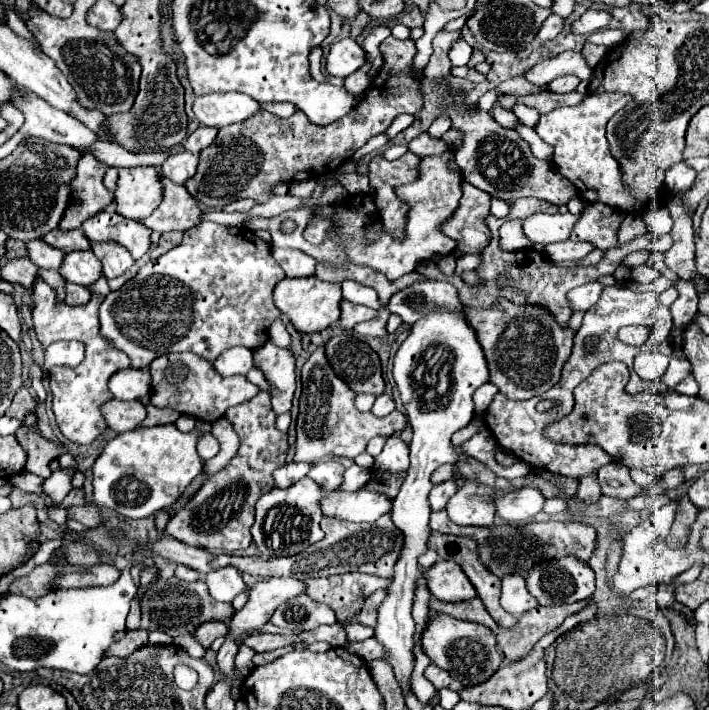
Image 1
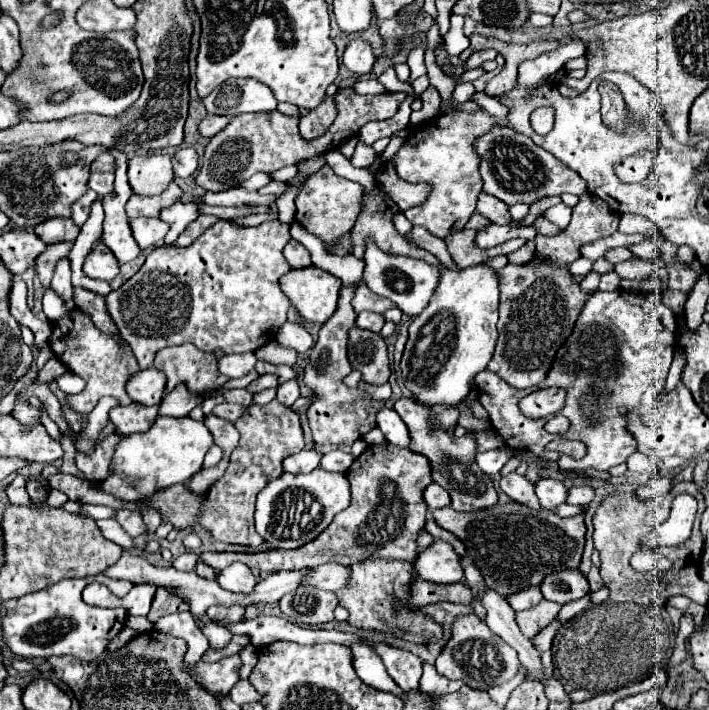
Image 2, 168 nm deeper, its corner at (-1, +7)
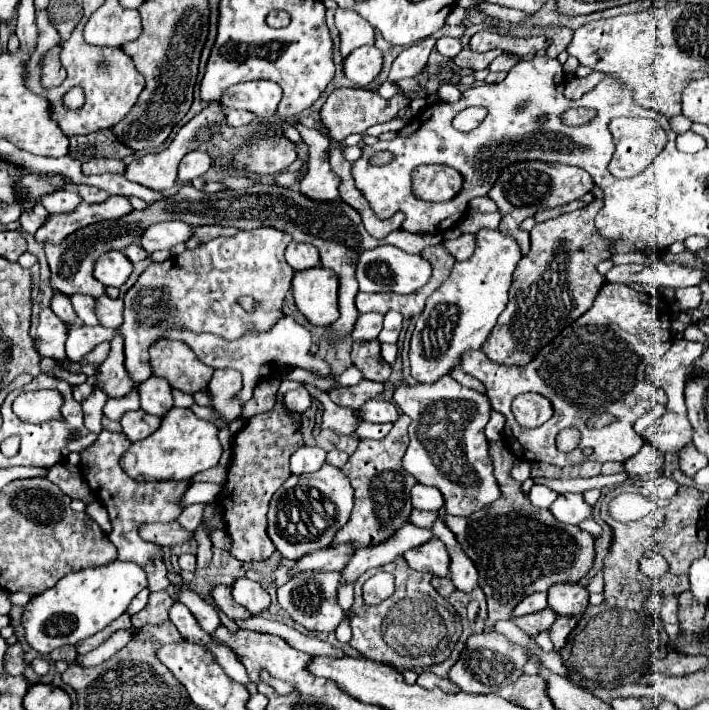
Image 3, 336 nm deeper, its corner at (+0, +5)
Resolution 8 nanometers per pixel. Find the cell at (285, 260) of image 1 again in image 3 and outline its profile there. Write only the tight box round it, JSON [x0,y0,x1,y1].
[285,241,319,271]

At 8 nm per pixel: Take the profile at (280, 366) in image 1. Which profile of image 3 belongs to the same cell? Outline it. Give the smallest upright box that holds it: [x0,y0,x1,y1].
[283,387,311,413]

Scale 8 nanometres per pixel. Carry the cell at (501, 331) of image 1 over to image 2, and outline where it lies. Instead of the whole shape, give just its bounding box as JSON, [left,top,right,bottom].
[488,193,620,387]

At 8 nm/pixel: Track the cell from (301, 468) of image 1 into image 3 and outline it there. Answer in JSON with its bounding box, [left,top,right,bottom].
[291,447,325,475]

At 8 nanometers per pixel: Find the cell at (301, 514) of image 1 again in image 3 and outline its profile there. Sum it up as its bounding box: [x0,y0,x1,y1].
[267,465,353,561]

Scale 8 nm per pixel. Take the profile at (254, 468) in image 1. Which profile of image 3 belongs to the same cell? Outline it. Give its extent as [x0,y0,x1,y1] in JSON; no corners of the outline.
[219,403,303,561]

